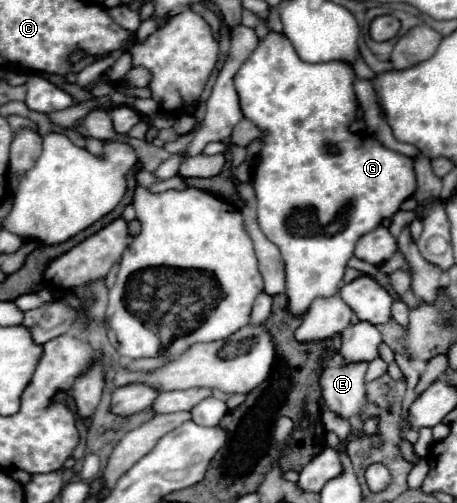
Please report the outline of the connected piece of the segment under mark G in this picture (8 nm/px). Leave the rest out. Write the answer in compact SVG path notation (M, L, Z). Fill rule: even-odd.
M268 30L268 34L258 42L254 52L248 56L248 60L240 66L240 70L234 76L234 86L236 86L236 92L240 96L240 108L244 112L244 118L248 118L262 132L262 136L260 136L262 148L260 148L260 154L256 156L256 160L252 164L252 186L254 186L256 196L258 196L256 210L258 210L260 228L268 236L268 240L274 242L280 248L282 258L286 262L286 294L288 294L288 308L290 308L292 314L304 314L310 308L310 304L316 296L332 296L340 288L344 270L348 266L348 260L354 254L356 240L360 236L376 230L382 224L382 220L392 218L400 210L400 204L416 192L414 158L382 146L374 136L360 136L360 134L354 134L350 130L350 124L354 122L356 110L358 110L358 100L356 100L356 94L354 94L354 78L356 78L354 68L348 62L332 60L332 62L322 62L322 64L308 64L308 62L300 60L296 50L292 48L290 40L284 34L274 32L274 30Z

